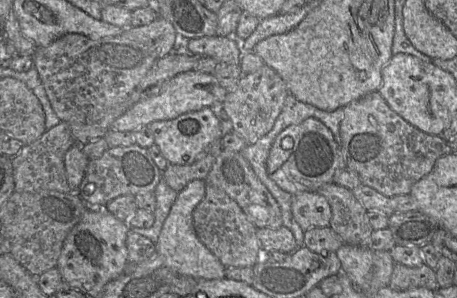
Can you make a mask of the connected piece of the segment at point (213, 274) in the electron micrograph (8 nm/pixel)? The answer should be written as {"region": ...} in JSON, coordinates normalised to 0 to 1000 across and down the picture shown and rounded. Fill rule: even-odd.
{"region":[[[425,604],[398,634],[361,735],[348,802],[344,846],[357,859],[361,893],[392,923],[418,926],[431,940],[490,936],[495,896],[435,805],[422,752],[422,708],[451,648],[449,604]]]}

